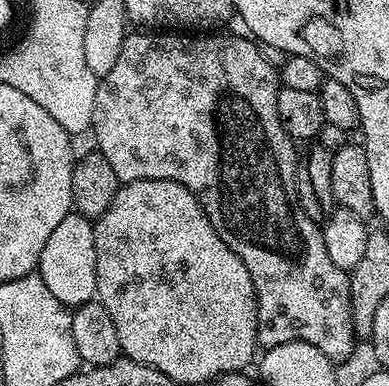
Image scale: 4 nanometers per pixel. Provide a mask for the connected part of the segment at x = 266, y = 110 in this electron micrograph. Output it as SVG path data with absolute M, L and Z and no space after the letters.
M139 32L143 34L128 33L121 45L121 54L117 59L117 64L110 69L110 73L104 78L98 79L95 87L95 103L93 104L93 120L91 121L91 130L95 134L95 142L98 153L105 156L105 160L109 160L113 172L117 172L120 183L136 182L137 180L145 180L152 178L153 180L173 180L177 184L184 186L191 195L198 200L201 208L209 216L209 220L213 224L213 228L217 228L217 236L221 236L221 240L225 240L225 244L229 244L229 248L233 248L233 252L237 252L237 256L241 256L241 264L245 264L245 268L249 268L249 276L253 276L253 288L255 289L255 299L257 300L257 336L259 337L259 346L266 348L276 346L277 344L289 344L290 342L304 342L305 344L313 344L313 348L317 348L321 352L325 352L325 356L329 356L332 362L342 364L347 357L355 350L355 342L357 343L357 335L353 328L353 320L351 319L351 279L348 271L337 268L337 264L333 264L329 251L325 249L325 240L323 239L323 231L320 223L309 220L309 216L299 207L299 197L295 191L295 164L297 161L296 143L285 132L285 128L281 124L281 120L277 116L277 96L281 89L279 80L279 70L269 64L269 60L265 60L265 56L261 56L258 45L250 37L239 34L223 34L227 32Z

